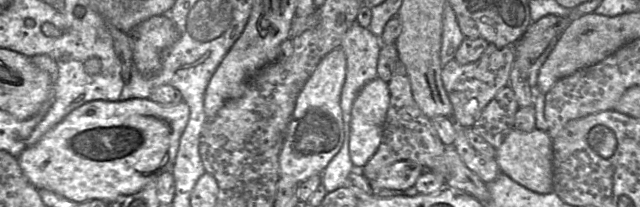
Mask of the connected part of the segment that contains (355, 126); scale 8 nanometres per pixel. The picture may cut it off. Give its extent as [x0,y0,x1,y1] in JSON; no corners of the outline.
[349,77,390,168]

